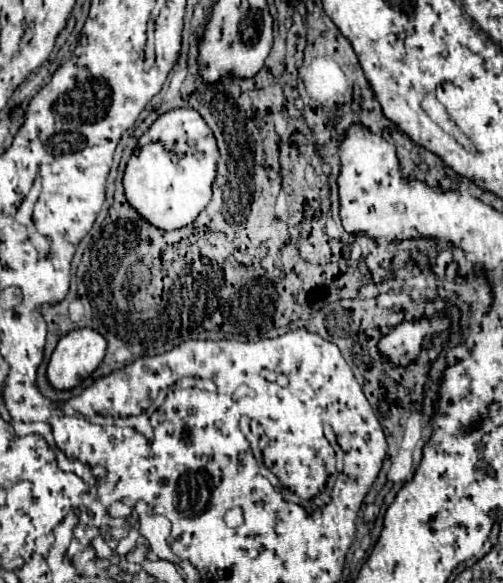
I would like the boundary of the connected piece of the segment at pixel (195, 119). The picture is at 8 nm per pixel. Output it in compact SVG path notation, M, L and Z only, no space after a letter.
M173 109L161 115L139 139L131 155L123 185L135 207L157 229L173 231L193 223L211 201L211 185L217 177L219 149L213 131L195 109Z

